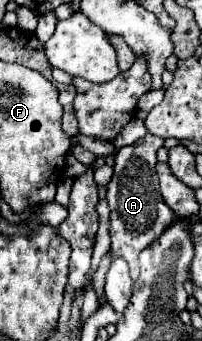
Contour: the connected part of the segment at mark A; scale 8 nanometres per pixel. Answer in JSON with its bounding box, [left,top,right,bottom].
[107,135,175,281]

